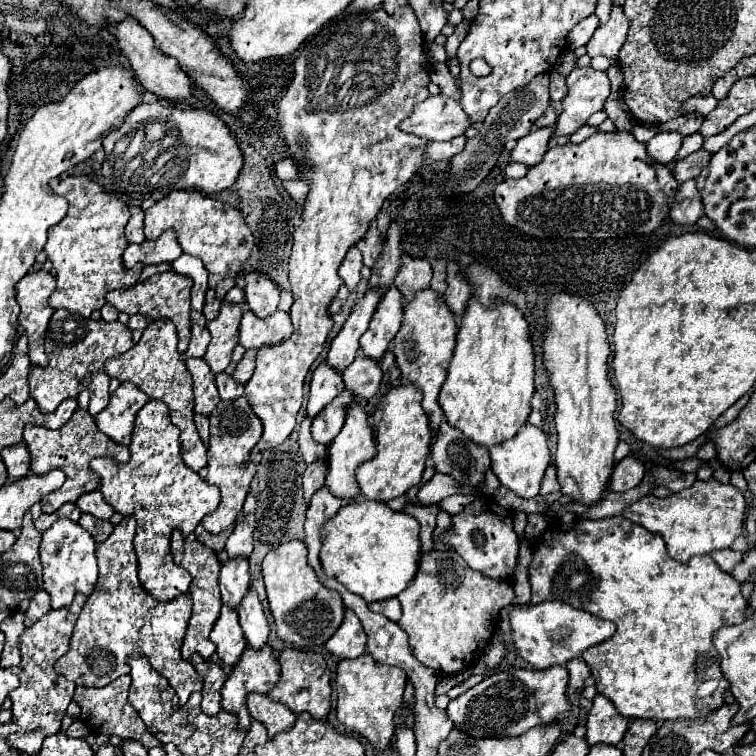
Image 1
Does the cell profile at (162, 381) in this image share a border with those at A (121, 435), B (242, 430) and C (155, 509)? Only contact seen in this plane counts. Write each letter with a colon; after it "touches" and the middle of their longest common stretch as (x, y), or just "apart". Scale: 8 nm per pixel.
A: touches (137, 388)
B: touches (206, 456)
C: touches (178, 433)

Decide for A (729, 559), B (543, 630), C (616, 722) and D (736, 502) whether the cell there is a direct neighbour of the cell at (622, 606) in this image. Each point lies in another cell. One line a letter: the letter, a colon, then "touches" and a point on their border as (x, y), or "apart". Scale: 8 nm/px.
A: touches (718, 566)
B: touches (581, 610)
C: touches (614, 706)
D: touches (663, 541)

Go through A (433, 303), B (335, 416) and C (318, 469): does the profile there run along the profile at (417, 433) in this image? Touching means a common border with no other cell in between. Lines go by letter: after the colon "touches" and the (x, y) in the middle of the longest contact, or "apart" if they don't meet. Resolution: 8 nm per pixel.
A: touches (423, 409)
B: apart
C: apart

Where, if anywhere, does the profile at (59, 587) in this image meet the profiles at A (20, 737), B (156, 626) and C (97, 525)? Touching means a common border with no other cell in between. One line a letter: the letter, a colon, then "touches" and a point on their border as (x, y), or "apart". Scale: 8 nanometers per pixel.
A: touches (72, 600)
B: touches (97, 570)
C: touches (87, 532)

